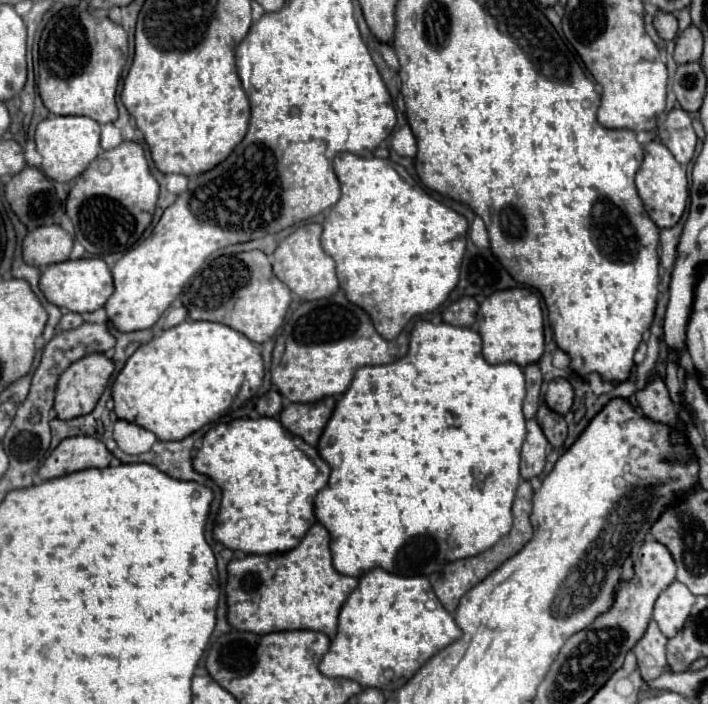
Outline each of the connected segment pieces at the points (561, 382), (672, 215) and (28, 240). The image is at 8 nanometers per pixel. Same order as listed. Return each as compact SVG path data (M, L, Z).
M556 378L556 380L552 380L548 384L544 400L558 414L566 414L570 410L570 406L572 406L572 400L574 400L574 388L572 388L572 384L568 380Z
M650 142L644 146L644 160L636 172L636 190L638 196L644 202L646 214L654 220L654 224L658 228L672 228L680 216L684 214L686 208L686 200L688 200L688 178L684 168L676 162L676 158L672 156L670 150L666 150L666 146L662 146L662 142Z
M58 224L38 226L38 230L28 232L22 244L24 262L36 268L64 262L72 252L72 236Z

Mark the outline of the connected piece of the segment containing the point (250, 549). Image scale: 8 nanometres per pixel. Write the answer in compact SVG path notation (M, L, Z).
M268 416L256 420L240 418L212 426L202 440L200 452L194 456L194 470L210 476L222 488L222 506L216 516L214 538L224 546L246 554L274 554L298 546L306 530L316 522L314 496L326 486L330 476L330 466L314 446L290 434L276 418Z

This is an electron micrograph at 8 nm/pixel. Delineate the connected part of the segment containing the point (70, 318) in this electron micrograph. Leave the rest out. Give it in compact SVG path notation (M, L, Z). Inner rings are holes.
M66 312L60 320L60 330L70 330L70 328L78 328L84 322L84 318L76 312Z

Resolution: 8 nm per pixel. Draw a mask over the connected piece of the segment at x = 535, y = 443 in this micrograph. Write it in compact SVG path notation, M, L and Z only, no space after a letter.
M528 420L528 436L522 446L522 464L520 464L520 474L524 480L530 480L544 470L546 450L548 450L548 440L542 428L538 426L536 420Z

